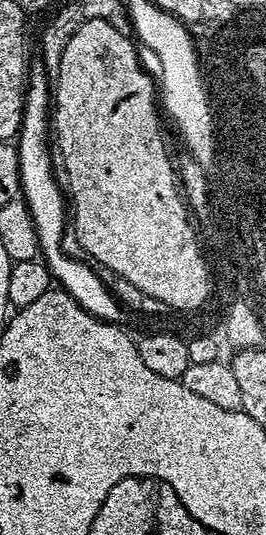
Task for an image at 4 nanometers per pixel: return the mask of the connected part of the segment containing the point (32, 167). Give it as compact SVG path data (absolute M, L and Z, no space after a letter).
M41 62L34 63L27 76L27 91L25 94L25 120L21 123L19 133L19 151L21 154L21 186L23 199L28 204L35 218L35 226L41 243L41 256L49 265L56 283L64 291L71 293L92 316L110 322L120 321L122 305L114 300L111 293L99 282L96 271L88 263L80 264L65 253L61 239L65 236L65 227L70 227L71 212L67 207L67 196L63 191L63 181L66 179L65 159L60 151L51 148L51 128L45 123L51 120L51 87L48 82L47 70Z

